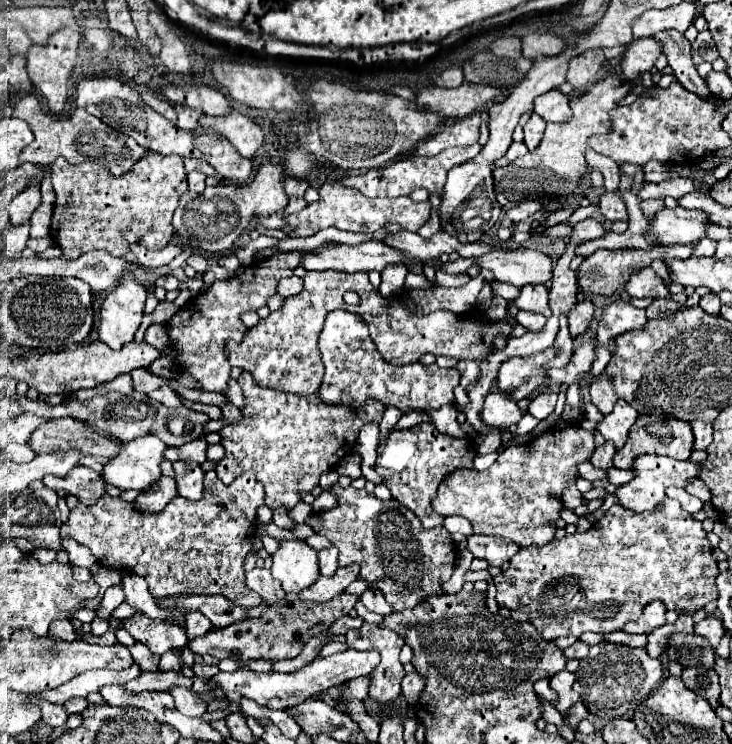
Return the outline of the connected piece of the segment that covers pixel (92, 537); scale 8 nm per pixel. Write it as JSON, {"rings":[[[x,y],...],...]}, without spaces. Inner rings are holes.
{"rings":[[[208,471],[208,489],[200,501],[190,501],[176,495],[160,513],[138,513],[132,503],[104,493],[94,505],[80,503],[74,495],[66,497],[70,507],[68,523],[62,525],[62,537],[72,537],[76,543],[86,545],[100,565],[120,573],[136,573],[146,579],[152,597],[168,597],[178,593],[192,595],[224,595],[232,603],[250,609],[262,603],[262,597],[246,587],[244,559],[252,549],[252,533],[256,533],[256,507],[264,503],[264,487],[256,481],[254,473],[236,477],[236,485],[224,485],[214,471]]]}

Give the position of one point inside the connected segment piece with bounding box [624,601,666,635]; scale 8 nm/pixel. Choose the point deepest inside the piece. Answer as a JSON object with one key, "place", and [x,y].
{"place":[653,615]}

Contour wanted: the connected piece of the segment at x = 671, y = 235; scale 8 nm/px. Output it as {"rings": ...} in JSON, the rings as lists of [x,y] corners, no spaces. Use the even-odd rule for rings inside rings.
{"rings":[[[660,209],[654,219],[650,219],[650,229],[646,231],[646,241],[658,245],[672,245],[672,243],[692,243],[696,239],[706,237],[706,213],[696,209]]]}

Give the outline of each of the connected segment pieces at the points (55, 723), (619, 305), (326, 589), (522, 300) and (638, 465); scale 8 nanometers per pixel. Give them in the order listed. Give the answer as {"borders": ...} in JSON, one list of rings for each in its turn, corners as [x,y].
{"borders":[[[[34,697],[28,699],[28,703],[30,703],[30,705],[36,705],[36,707],[40,709],[42,721],[48,723],[50,727],[60,727],[60,725],[64,725],[66,719],[68,719],[68,713],[66,713],[66,709],[64,709],[62,705],[54,705],[54,703],[50,703],[50,701],[34,699]]],[[[610,301],[604,307],[604,313],[598,321],[598,343],[596,347],[596,360],[592,364],[591,373],[593,375],[600,374],[608,365],[611,354],[609,350],[610,340],[624,331],[630,329],[642,329],[646,323],[646,313],[636,309],[632,303],[628,301]]],[[[348,565],[348,567],[340,567],[336,571],[336,575],[332,577],[318,577],[318,581],[314,585],[310,585],[308,589],[304,589],[300,593],[302,601],[314,601],[314,603],[326,603],[332,597],[340,595],[352,581],[356,581],[360,575],[360,565]]],[[[524,285],[514,305],[518,305],[524,311],[534,311],[534,313],[542,313],[544,317],[550,317],[548,289],[544,285]]],[[[640,455],[636,457],[636,461],[632,461],[632,471],[634,471],[634,479],[616,491],[616,503],[622,505],[624,509],[632,509],[634,513],[644,513],[644,511],[652,511],[666,497],[668,487],[684,487],[688,479],[698,477],[700,465],[690,459],[678,461],[660,455]]]]}

